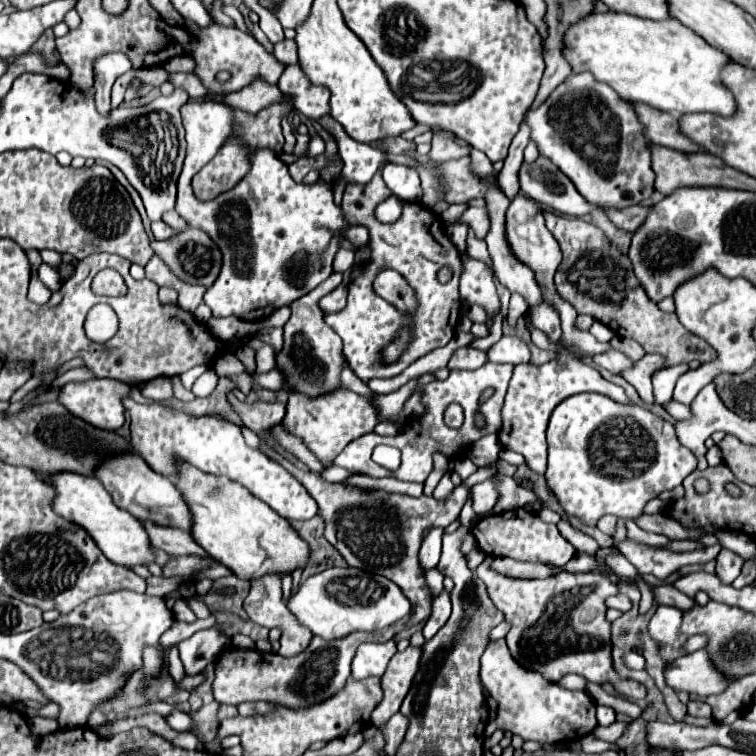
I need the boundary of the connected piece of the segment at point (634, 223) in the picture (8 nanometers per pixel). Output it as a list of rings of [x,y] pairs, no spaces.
[[[634,206],[634,208],[626,208],[626,212],[608,212],[610,220],[628,232],[634,232],[642,226],[642,222],[648,218],[648,214],[652,212],[652,206]]]

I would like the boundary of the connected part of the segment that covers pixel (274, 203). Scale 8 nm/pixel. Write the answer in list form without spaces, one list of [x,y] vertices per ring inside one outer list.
[[[188,101],[182,106],[182,120],[186,128],[186,142],[188,154],[184,160],[182,174],[178,178],[178,198],[176,198],[176,212],[184,218],[190,228],[204,230],[214,244],[222,252],[222,270],[218,280],[206,290],[204,302],[212,308],[212,316],[226,318],[236,316],[240,320],[264,320],[272,316],[278,308],[290,306],[294,300],[302,298],[310,290],[314,290],[320,282],[324,282],[332,274],[332,260],[338,252],[340,232],[348,226],[342,222],[342,210],[334,204],[332,186],[330,184],[314,184],[308,188],[306,184],[296,184],[290,178],[288,165],[284,164],[274,152],[258,150],[254,154],[252,170],[236,184],[230,192],[218,196],[210,202],[200,202],[192,192],[192,176],[214,158],[214,150],[218,150],[226,138],[232,134],[232,116],[230,109],[216,102]]]

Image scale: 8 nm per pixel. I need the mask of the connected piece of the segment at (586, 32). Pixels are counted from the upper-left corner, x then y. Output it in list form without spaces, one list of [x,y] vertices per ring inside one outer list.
[[[592,12],[590,16],[582,18],[576,24],[570,24],[564,34],[564,48],[562,54],[566,56],[572,72],[590,72],[598,82],[608,84],[618,92],[620,98],[630,102],[644,102],[652,108],[662,112],[714,112],[720,116],[730,116],[734,112],[734,98],[730,90],[720,82],[720,68],[730,58],[720,52],[718,48],[710,46],[702,36],[694,34],[690,28],[680,24],[678,20],[648,20],[626,12]]]

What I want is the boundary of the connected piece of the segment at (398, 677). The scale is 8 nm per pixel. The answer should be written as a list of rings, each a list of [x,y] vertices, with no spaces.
[[[408,646],[404,652],[396,652],[390,660],[384,676],[382,676],[382,690],[384,698],[382,704],[372,712],[372,724],[380,726],[384,724],[392,714],[400,710],[400,704],[404,696],[410,690],[410,684],[414,680],[414,674],[418,672],[422,658],[420,646]]]

